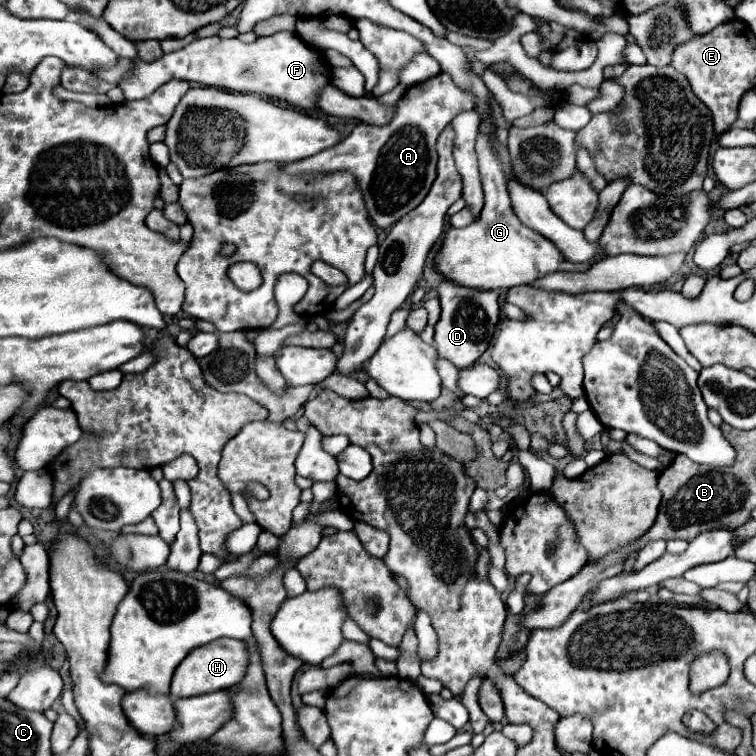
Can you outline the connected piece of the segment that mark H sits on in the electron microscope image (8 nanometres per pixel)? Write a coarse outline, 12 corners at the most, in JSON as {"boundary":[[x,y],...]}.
{"boundary":[[212,641],[178,665],[170,693],[196,697],[234,687],[248,643]]}

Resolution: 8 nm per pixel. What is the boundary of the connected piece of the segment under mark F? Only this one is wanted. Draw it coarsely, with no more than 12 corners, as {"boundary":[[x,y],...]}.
{"boundary":[[296,33],[214,35],[152,63],[136,57],[126,101],[172,79],[266,95],[304,111],[328,83]]}

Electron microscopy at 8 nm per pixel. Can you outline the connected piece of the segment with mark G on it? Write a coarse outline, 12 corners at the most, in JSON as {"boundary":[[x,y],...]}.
{"boundary":[[478,135],[484,207],[450,229],[438,273],[508,289],[566,263],[512,211],[496,155]]}

